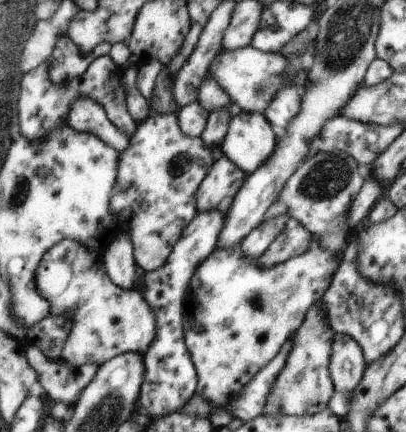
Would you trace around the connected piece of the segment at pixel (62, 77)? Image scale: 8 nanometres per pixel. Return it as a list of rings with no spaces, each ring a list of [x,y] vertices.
[[[60,37],[54,53],[50,57],[50,79],[54,83],[68,83],[72,79],[78,79],[82,73],[86,73],[86,69],[90,67],[90,63],[98,57],[108,57],[110,55],[110,43],[102,43],[98,47],[94,47],[90,53],[82,53],[80,47],[76,47],[76,43],[70,37]]]

